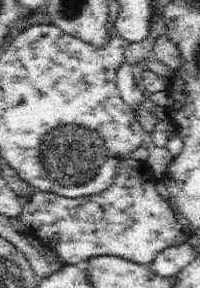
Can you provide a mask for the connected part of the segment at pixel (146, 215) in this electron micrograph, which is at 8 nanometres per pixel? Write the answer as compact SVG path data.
M128 157L120 162L112 185L100 193L69 198L35 188L27 196L18 195L22 204L22 212L18 219L26 226L28 233L56 251L66 264L84 265L91 257L113 255L150 265L160 251L170 245L175 245L176 237L182 231L181 224L173 213L173 208L156 190L157 179L147 161L136 161Z

